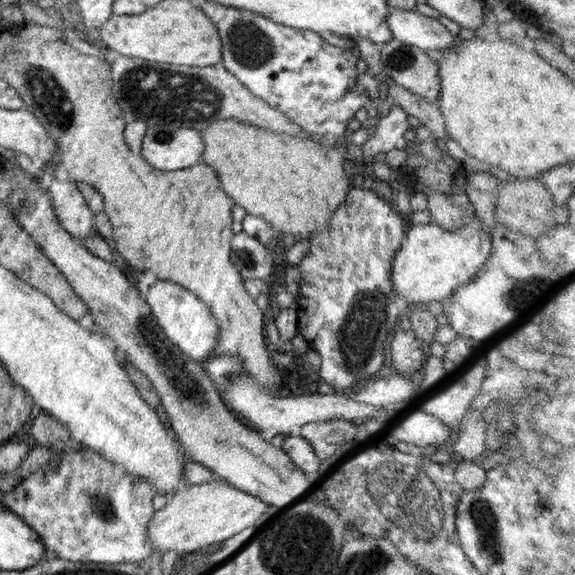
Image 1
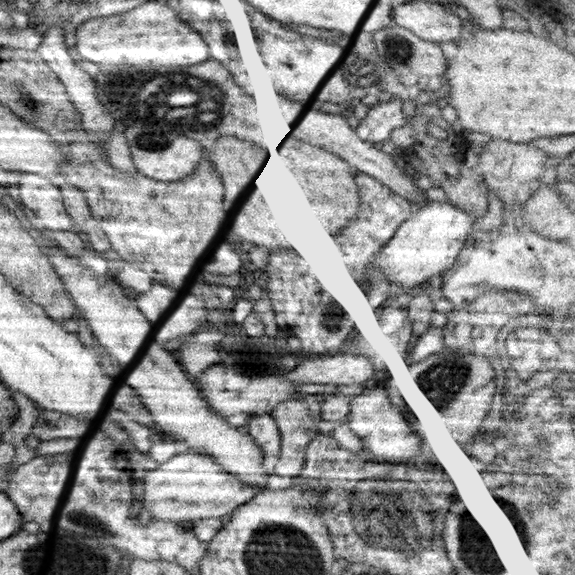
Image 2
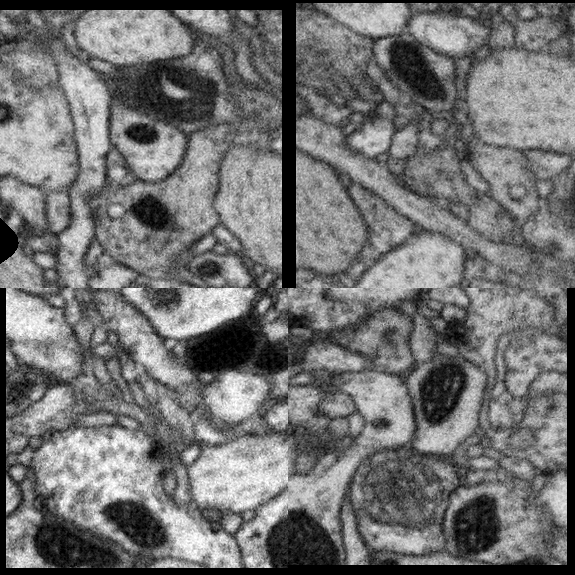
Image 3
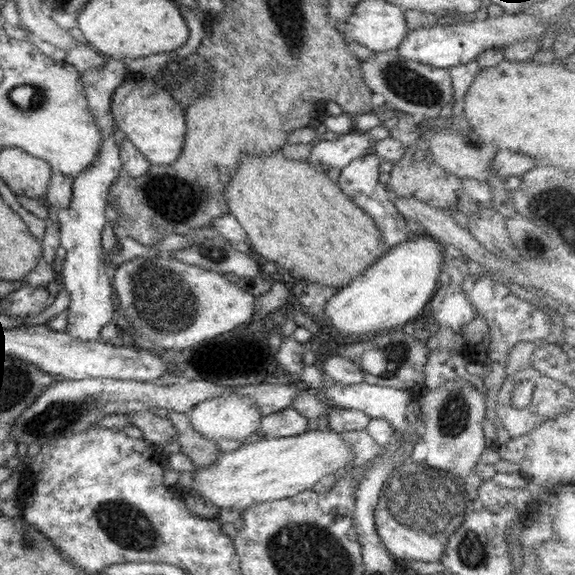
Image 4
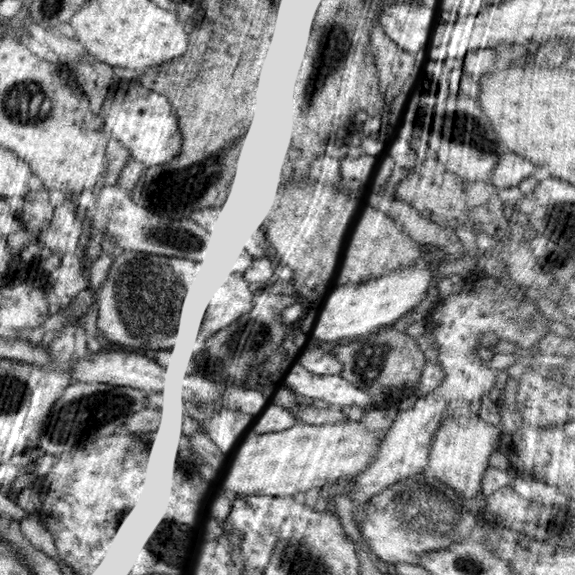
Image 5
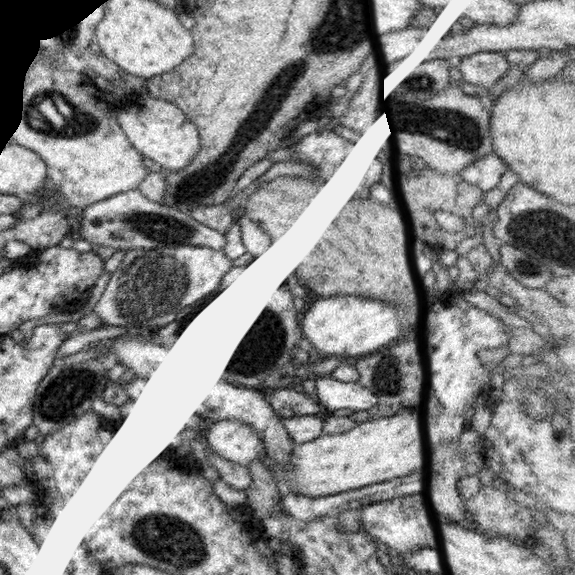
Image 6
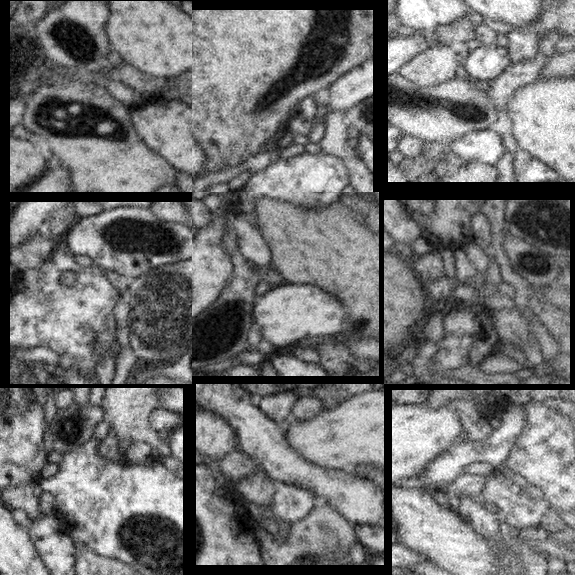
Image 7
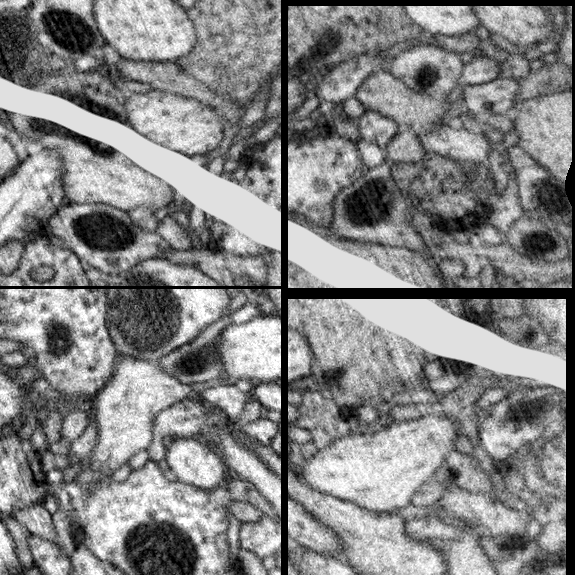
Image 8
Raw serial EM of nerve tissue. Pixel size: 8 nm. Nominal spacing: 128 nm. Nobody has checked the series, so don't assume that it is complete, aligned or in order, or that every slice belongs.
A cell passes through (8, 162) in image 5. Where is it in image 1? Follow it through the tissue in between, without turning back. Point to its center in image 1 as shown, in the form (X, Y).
(73, 213)

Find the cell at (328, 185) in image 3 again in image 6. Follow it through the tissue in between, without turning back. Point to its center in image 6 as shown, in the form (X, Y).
(367, 249)

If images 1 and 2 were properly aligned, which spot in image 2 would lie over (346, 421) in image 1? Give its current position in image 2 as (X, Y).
(319, 402)

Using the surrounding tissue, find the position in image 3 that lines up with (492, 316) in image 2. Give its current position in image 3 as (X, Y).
(491, 315)

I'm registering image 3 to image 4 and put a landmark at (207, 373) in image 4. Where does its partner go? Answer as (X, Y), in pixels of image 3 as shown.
(197, 364)

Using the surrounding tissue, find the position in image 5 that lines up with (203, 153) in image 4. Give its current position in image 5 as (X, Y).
(192, 151)

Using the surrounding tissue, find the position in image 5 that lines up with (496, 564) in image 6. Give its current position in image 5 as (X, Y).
(521, 560)

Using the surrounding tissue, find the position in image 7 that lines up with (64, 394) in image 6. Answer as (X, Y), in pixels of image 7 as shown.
(75, 422)

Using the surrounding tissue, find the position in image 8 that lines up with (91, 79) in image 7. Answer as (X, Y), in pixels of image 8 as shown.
(81, 63)

